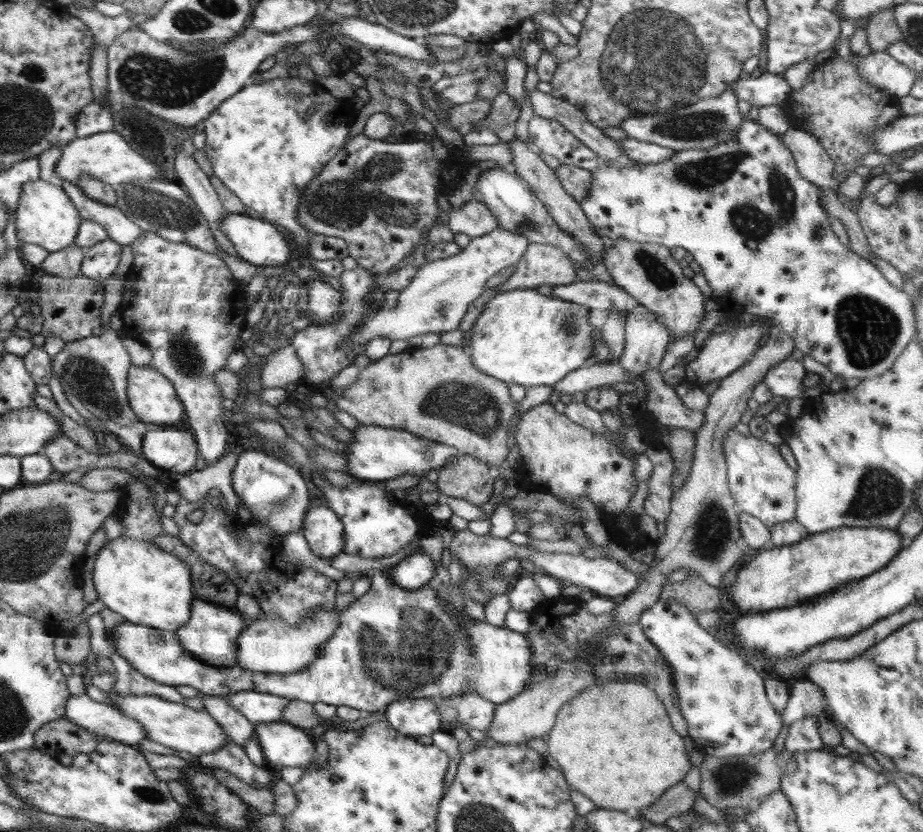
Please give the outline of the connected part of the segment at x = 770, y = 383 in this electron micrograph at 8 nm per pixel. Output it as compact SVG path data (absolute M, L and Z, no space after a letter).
M788 357L768 369L763 383L772 391L773 396L783 396L785 400L802 397L805 389L802 380L806 374L802 365L800 361Z

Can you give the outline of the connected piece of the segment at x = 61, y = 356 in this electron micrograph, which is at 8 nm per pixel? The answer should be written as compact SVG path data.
M107 328L101 336L68 342L51 358L54 376L58 378L68 395L80 398L82 405L90 414L108 423L112 422L120 426L136 425L140 419L134 414L129 405L127 388L129 382L130 356L123 346L124 340L117 336L116 332Z

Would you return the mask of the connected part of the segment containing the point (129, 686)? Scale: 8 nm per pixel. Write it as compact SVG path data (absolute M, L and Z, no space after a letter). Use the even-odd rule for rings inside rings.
M118 653L112 654L110 660L114 665L116 677L112 694L118 694L118 696L153 695L166 701L184 702L184 697L175 687L150 680L134 670L129 662Z

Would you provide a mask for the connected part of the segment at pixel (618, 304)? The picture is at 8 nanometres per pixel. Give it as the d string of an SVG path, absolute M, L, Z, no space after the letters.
M578 282L556 286L552 289L552 296L560 299L569 299L589 308L608 310L608 308L619 308L619 310L632 310L639 302L631 297L622 287L608 282Z

